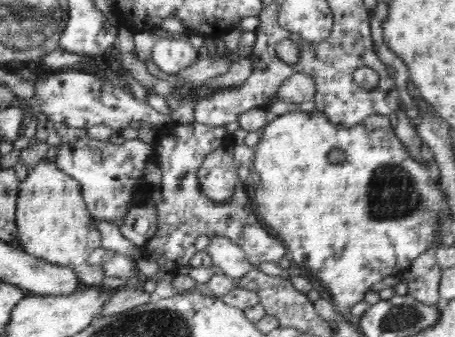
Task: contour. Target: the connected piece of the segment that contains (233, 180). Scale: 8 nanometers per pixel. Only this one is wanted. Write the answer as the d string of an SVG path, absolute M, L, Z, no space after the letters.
M225 144L209 153L198 171L202 193L212 201L234 197L239 175L233 160L233 145Z

